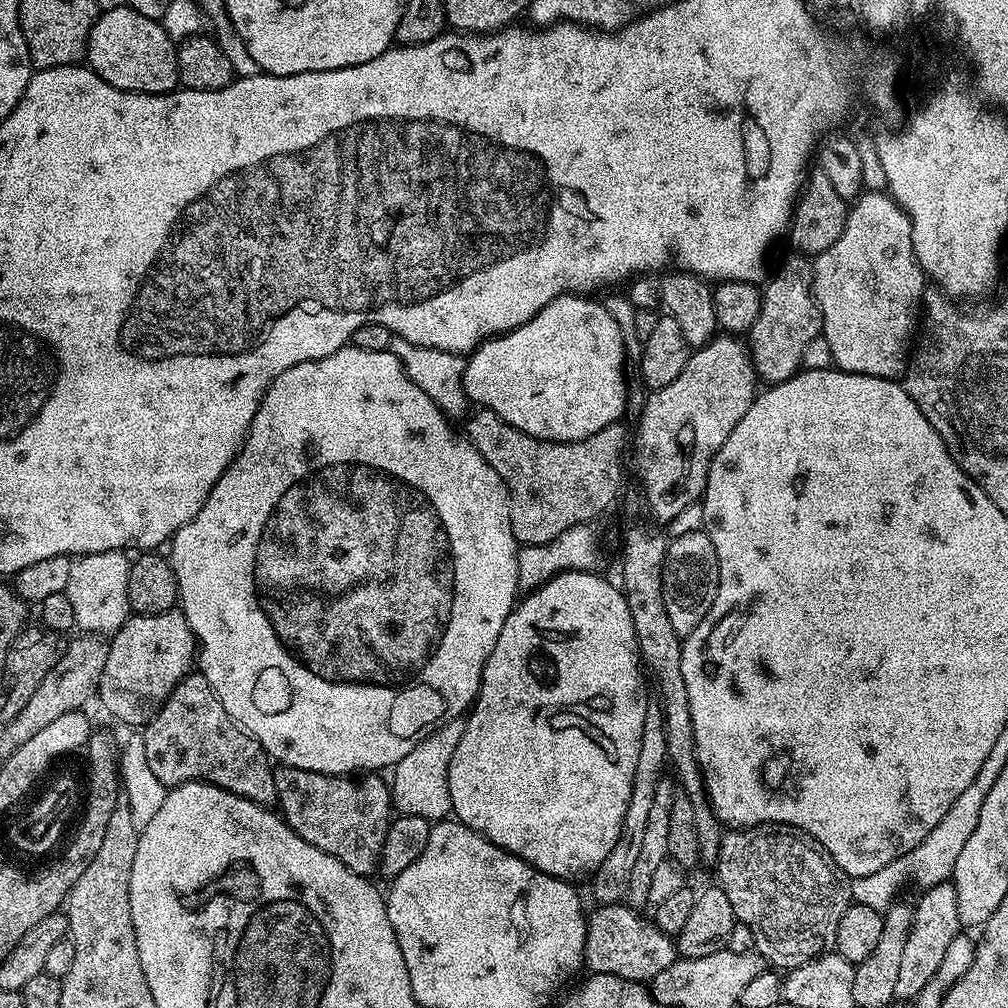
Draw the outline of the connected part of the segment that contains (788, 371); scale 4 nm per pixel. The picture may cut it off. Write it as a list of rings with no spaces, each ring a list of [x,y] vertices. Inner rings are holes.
[[[792,254],[774,272],[767,277],[762,288],[762,310],[758,314],[758,322],[754,322],[752,331],[746,336],[757,377],[768,386],[781,384],[801,371],[803,348],[822,332],[820,307],[816,304],[816,295],[812,293],[812,264],[809,257]]]

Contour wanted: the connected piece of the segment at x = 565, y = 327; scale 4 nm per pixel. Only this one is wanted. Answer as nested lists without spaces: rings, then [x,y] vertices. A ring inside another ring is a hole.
[[[569,294],[551,300],[542,311],[534,314],[534,318],[530,318],[530,322],[526,322],[509,332],[501,332],[485,340],[483,344],[479,344],[475,352],[467,357],[464,365],[464,389],[473,405],[489,408],[490,411],[498,414],[510,426],[514,426],[534,438],[574,442],[575,440],[590,438],[590,434],[598,434],[598,430],[617,423],[621,419],[620,415],[626,412],[630,384],[629,381],[624,381],[624,364],[626,365],[624,335],[620,333],[618,322],[614,322],[610,310],[606,310],[606,306],[599,299],[589,298],[584,294]]]

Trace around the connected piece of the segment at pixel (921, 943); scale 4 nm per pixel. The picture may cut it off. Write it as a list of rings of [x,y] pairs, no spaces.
[[[950,882],[935,884],[919,893],[920,901],[915,901],[912,909],[912,925],[906,938],[902,958],[898,969],[898,979],[894,985],[896,1000],[912,1002],[926,982],[934,976],[942,964],[946,952],[954,947],[957,937],[961,935],[962,925],[958,918],[958,894]]]

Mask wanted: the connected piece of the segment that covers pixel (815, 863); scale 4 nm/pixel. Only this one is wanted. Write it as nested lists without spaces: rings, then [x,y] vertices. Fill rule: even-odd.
[[[759,824],[753,828],[737,828],[725,831],[721,838],[720,852],[716,856],[714,867],[716,867],[716,876],[720,879],[717,880],[718,887],[724,891],[726,898],[730,898],[730,906],[734,906],[737,921],[750,926],[750,930],[754,934],[756,939],[755,951],[759,952],[765,961],[776,970],[797,968],[802,962],[812,960],[816,956],[821,956],[823,952],[829,951],[836,943],[838,922],[842,922],[842,914],[846,914],[846,910],[854,902],[852,899],[852,880],[840,869],[838,862],[834,862],[834,858],[830,858],[828,851],[810,834],[806,834],[800,828],[793,828],[791,824]]]

